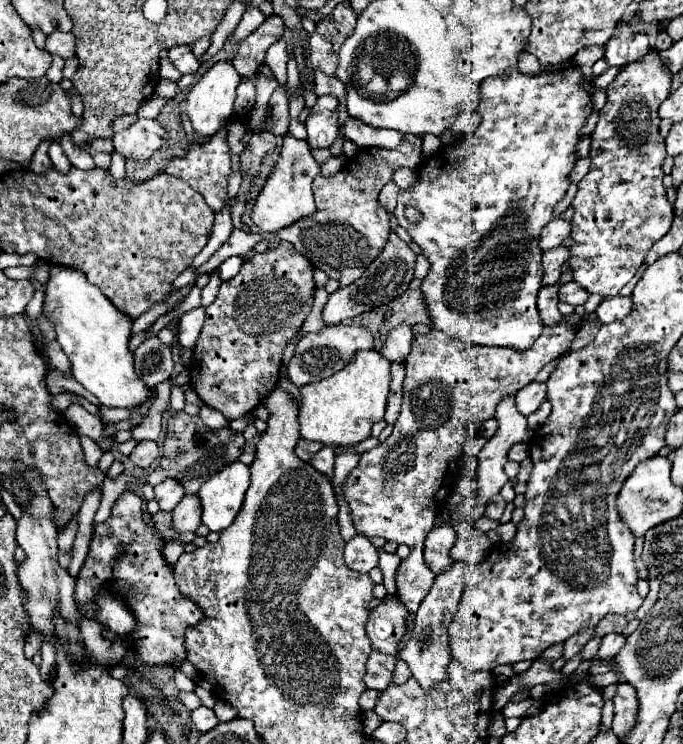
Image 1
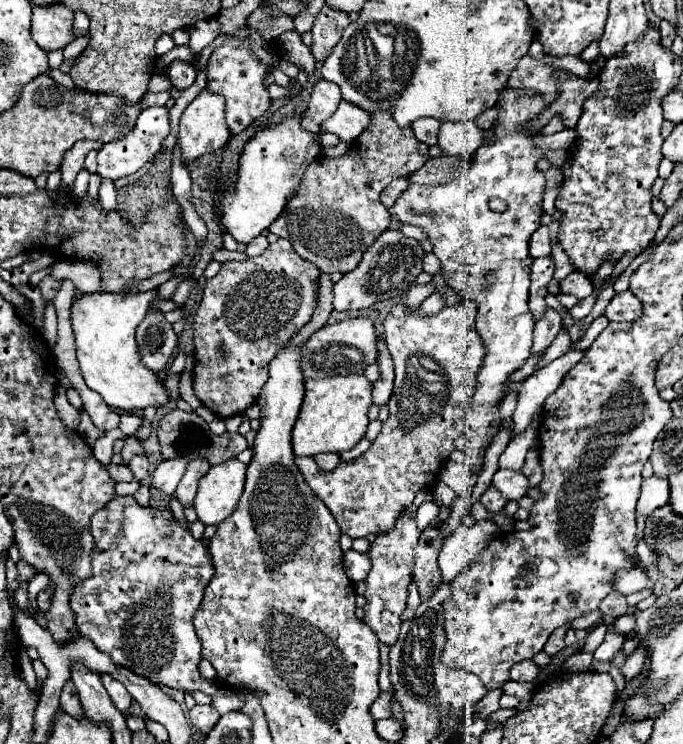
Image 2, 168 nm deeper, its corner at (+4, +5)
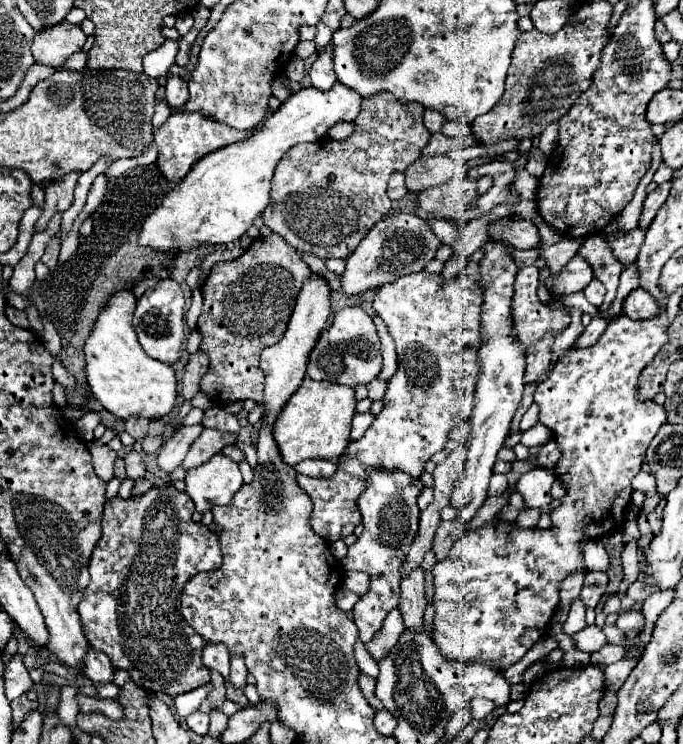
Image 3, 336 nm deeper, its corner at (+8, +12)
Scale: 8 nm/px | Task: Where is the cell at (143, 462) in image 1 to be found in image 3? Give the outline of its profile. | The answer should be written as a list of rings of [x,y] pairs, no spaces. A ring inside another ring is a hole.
[[[129,452],[123,460],[125,460],[127,476],[129,476],[131,480],[139,480],[139,478],[145,476],[145,462],[143,462],[141,454],[137,454],[137,452]]]

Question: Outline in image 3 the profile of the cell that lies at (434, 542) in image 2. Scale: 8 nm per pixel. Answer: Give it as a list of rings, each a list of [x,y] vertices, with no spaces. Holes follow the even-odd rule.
[[[413,570],[405,580],[401,580],[401,602],[399,612],[405,624],[405,630],[423,630],[423,612],[425,612],[425,594],[423,594],[423,570]]]

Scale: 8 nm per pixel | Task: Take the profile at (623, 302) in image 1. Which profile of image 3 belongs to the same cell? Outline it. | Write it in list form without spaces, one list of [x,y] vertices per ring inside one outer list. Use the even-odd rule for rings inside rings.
[[[637,288],[625,298],[623,310],[633,320],[649,320],[661,312],[661,306],[657,304],[657,300],[653,300],[649,292],[645,292],[643,288]]]

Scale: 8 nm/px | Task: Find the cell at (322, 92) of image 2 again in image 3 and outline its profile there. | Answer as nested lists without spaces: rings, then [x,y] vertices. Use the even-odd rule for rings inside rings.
[[[331,42],[323,50],[317,52],[317,60],[309,68],[309,76],[311,76],[311,84],[321,90],[329,90],[337,82],[335,70],[333,70],[333,44]]]

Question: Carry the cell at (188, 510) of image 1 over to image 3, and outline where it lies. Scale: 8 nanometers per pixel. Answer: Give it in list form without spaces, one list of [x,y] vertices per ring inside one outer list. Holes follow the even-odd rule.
[[[205,428],[199,436],[197,442],[193,442],[187,458],[183,460],[183,468],[191,470],[195,466],[201,466],[203,462],[207,462],[209,458],[213,458],[217,452],[221,452],[225,446],[235,444],[235,436],[237,434],[229,434],[229,432],[219,432],[219,430],[211,430]]]

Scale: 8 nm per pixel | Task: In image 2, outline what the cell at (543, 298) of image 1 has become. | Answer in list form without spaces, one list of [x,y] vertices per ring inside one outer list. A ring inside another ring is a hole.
[[[547,307],[545,309],[545,315],[541,315],[541,319],[535,321],[535,337],[533,337],[533,353],[543,353],[551,343],[553,339],[557,337],[557,333],[563,329],[561,325],[561,315]]]

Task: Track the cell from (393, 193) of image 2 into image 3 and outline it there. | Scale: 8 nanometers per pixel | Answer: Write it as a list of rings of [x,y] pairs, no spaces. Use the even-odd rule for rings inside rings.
[[[393,172],[393,176],[389,178],[389,190],[387,190],[389,198],[391,200],[399,200],[407,194],[407,188],[405,188],[405,174],[401,172]]]

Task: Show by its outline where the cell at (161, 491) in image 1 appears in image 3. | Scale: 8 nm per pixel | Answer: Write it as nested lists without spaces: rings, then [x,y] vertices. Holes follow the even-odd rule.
[[[197,424],[197,426],[179,426],[175,430],[175,434],[161,446],[159,450],[159,466],[165,470],[165,472],[173,472],[181,462],[183,458],[187,456],[191,444],[199,438],[203,430],[203,424]]]

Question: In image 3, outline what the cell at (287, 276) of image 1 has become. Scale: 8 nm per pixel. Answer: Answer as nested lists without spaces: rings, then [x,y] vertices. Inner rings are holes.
[[[275,232],[255,238],[241,258],[217,262],[211,268],[201,288],[203,312],[197,328],[203,334],[201,350],[207,352],[211,360],[211,368],[201,380],[201,390],[211,394],[209,398],[215,406],[239,400],[263,402],[265,374],[259,368],[259,354],[283,338],[295,298],[309,274],[309,266]]]

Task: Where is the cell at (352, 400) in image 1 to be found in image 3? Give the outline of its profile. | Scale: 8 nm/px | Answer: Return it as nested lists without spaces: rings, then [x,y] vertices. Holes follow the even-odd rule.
[[[305,376],[289,402],[279,412],[273,424],[273,438],[285,464],[299,464],[301,460],[331,460],[345,452],[349,444],[351,418],[355,414],[355,390],[331,382],[315,382]]]

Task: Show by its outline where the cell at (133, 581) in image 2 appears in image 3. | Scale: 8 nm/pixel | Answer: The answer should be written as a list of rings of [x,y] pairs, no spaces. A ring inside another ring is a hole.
[[[167,484],[167,492],[163,492],[163,518],[153,516],[155,500],[149,502],[149,496],[153,494],[149,492],[145,496],[133,496],[129,500],[111,498],[105,504],[101,520],[103,536],[89,560],[91,582],[79,602],[79,616],[87,642],[93,644],[93,648],[105,652],[115,670],[129,672],[135,684],[151,694],[163,692],[169,696],[179,696],[209,682],[209,670],[201,662],[201,654],[207,644],[201,634],[185,624],[179,612],[181,592],[185,582],[193,574],[217,570],[221,566],[221,552],[217,534],[201,522],[195,524],[191,520],[195,504],[185,492],[179,492],[173,484]],[[145,514],[151,514],[151,524],[147,524],[147,528]],[[163,528],[167,528],[167,532]]]

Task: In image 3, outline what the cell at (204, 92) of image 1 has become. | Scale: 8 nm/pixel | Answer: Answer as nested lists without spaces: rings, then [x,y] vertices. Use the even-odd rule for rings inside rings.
[[[187,112],[187,114],[171,114],[161,128],[155,130],[155,144],[159,150],[157,156],[157,166],[161,170],[161,174],[171,182],[179,182],[189,170],[191,166],[205,154],[219,150],[223,146],[229,146],[233,142],[241,142],[247,140],[249,136],[253,136],[263,124],[259,124],[253,130],[245,130],[245,132],[237,132],[233,128],[227,128],[225,124],[217,124],[215,120],[207,120],[205,116],[199,116],[197,112]]]

